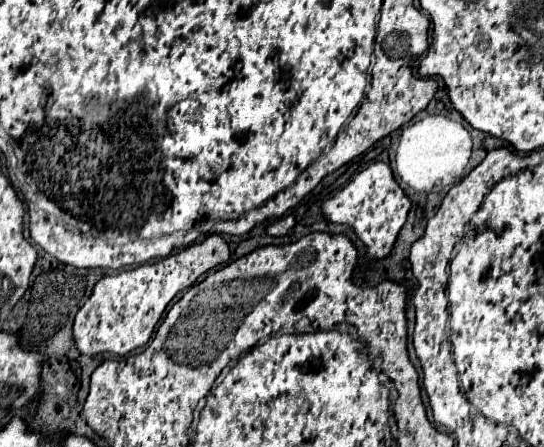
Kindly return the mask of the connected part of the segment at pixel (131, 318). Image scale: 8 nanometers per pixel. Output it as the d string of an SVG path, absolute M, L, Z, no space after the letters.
M208 235L202 243L194 243L180 253L168 255L158 263L146 263L136 269L122 271L100 279L74 319L74 341L80 353L114 353L128 355L144 347L160 321L168 303L184 289L192 287L202 273L226 263L230 259L228 243L220 235Z

